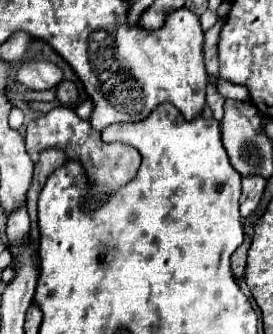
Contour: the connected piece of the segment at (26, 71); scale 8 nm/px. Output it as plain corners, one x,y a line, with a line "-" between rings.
26,61
16,71
16,81
34,91
46,91
62,81
62,71
48,61

